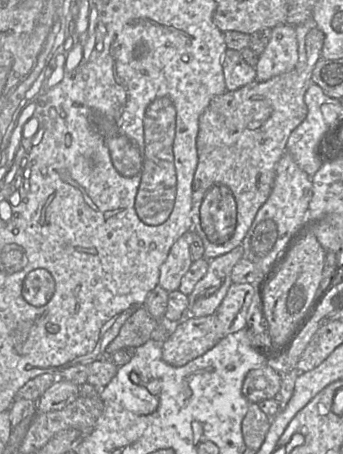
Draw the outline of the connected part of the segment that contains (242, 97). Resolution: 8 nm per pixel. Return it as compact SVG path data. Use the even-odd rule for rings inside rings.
M317 27L312 28L306 35L306 64L298 61L291 71L267 81L254 81L237 90L227 90L214 97L200 116L196 140L198 164L193 178L191 230L201 237L204 257L207 260L224 255L241 245L258 210L270 196L276 176L276 166L286 152L288 138L307 116L308 108L304 97L313 83L314 66L322 58L324 40L324 33Z

